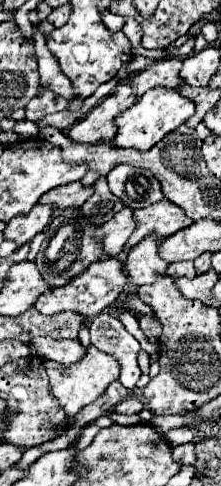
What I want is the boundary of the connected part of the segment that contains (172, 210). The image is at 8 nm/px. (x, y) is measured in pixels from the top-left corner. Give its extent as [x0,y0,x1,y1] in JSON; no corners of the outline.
[126,198,192,248]

